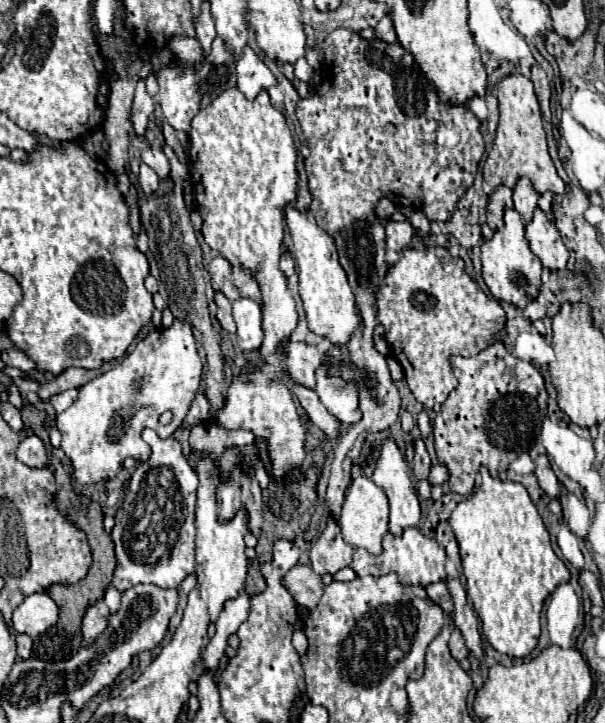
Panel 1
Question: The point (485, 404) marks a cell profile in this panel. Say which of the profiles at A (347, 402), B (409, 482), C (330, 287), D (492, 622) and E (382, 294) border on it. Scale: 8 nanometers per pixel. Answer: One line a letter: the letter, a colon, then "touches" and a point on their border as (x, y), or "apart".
A: apart
B: apart
C: apart
D: touches (478, 476)
E: touches (454, 374)

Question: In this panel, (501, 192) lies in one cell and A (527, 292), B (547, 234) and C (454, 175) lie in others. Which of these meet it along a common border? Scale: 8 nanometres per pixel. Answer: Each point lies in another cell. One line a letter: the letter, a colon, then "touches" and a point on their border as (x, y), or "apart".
A: touches (503, 218)
B: apart
C: apart

